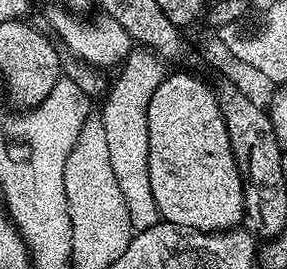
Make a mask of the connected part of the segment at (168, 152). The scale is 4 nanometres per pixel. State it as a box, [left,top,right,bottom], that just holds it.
[148,73,244,233]

